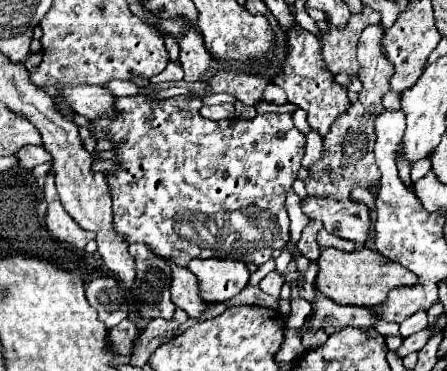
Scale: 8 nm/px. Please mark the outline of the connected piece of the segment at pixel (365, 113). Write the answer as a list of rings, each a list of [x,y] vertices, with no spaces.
[[[380,24],[368,26],[362,32],[362,38],[358,42],[358,78],[362,82],[362,90],[358,100],[346,110],[344,116],[338,116],[334,120],[334,128],[324,136],[324,152],[322,158],[308,168],[308,178],[304,180],[308,196],[340,196],[348,198],[354,188],[366,188],[372,194],[378,192],[380,184],[380,172],[378,164],[374,160],[374,144],[376,144],[376,130],[374,120],[378,114],[382,114],[386,108],[382,104],[382,96],[390,92],[390,78],[394,74],[392,64],[382,52],[380,40],[384,36],[384,28]]]

